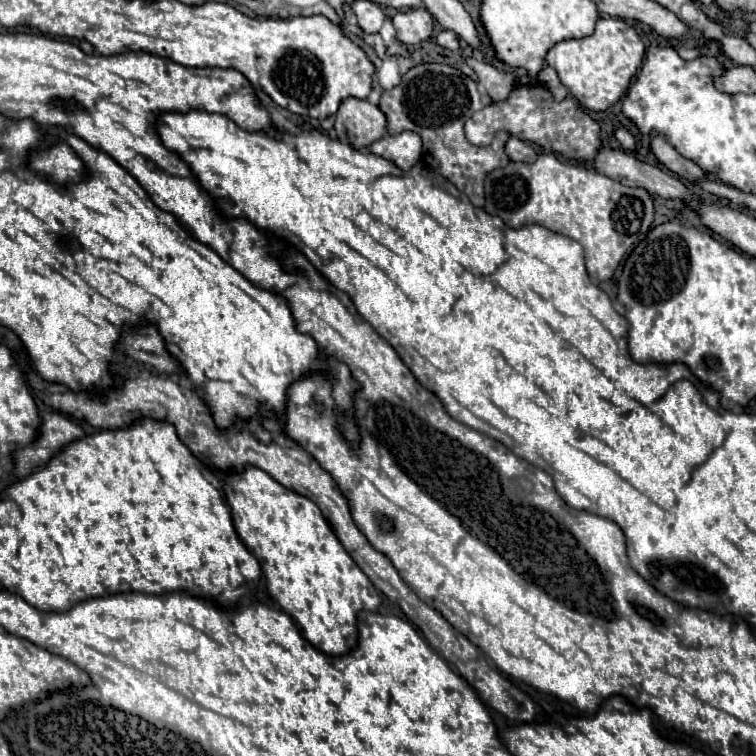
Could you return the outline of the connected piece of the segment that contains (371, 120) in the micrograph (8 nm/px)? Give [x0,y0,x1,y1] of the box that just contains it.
[334,98,386,150]

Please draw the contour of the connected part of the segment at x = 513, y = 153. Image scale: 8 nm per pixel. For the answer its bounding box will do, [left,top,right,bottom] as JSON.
[504,138,538,162]

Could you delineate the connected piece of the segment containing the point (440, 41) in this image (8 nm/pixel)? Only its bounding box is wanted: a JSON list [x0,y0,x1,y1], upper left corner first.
[436,30,460,50]

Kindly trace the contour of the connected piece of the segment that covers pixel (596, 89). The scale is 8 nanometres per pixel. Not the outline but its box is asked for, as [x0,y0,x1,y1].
[546,18,644,112]

